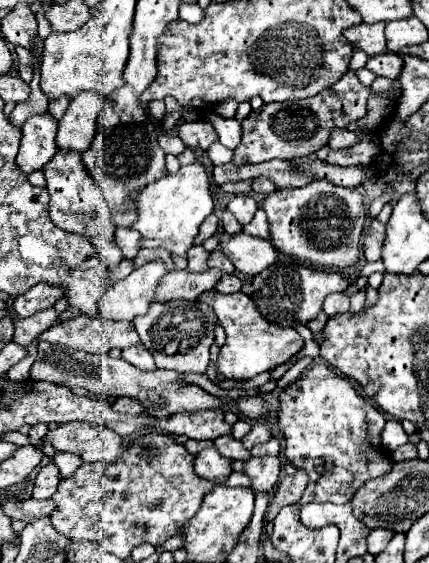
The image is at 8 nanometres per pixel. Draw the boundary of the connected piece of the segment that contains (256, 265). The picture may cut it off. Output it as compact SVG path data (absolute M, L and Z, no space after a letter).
M220 230L218 250L230 256L236 270L248 278L278 262L278 254L268 240L250 236L246 232L228 236L224 230Z

